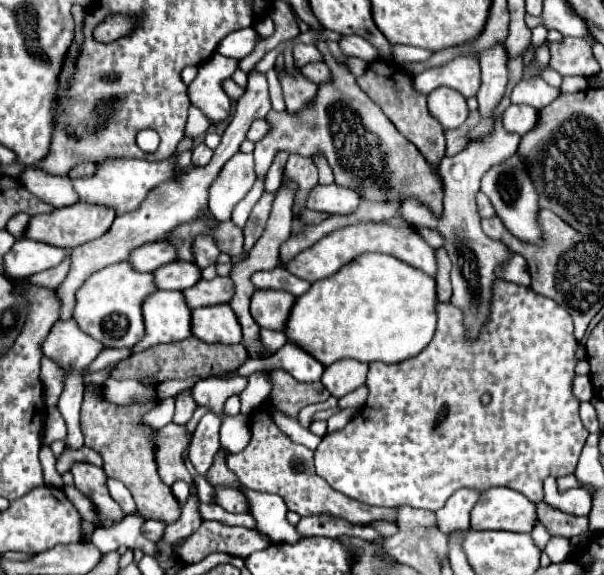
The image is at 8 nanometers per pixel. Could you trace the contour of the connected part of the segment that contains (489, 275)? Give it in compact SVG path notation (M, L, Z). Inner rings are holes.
M496 117L494 135L482 139L482 143L468 143L466 149L460 151L458 155L444 157L440 161L438 169L440 169L442 181L446 181L446 199L444 199L444 217L442 219L434 219L430 215L430 211L424 205L420 205L418 201L404 201L400 207L400 215L404 219L408 219L410 223L436 229L446 237L444 247L452 259L452 287L454 287L452 303L462 307L462 311L466 315L464 323L466 323L472 339L482 329L482 323L484 323L486 313L488 313L490 283L494 283L494 279L496 279L494 267L504 263L512 255L504 243L488 239L484 235L484 231L480 229L480 217L476 213L474 195L480 191L482 175L494 163L508 159L518 149L518 143L520 143L520 135L510 135L510 133L502 131L502 121L500 121L500 117Z

